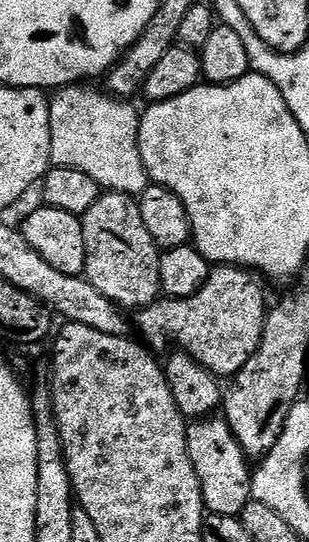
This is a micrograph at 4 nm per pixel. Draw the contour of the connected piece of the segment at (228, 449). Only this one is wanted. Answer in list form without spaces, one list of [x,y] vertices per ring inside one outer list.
[[[208,417],[194,420],[187,429],[187,448],[189,449],[189,461],[193,461],[193,469],[197,473],[197,481],[201,481],[204,508],[212,515],[239,516],[245,509],[245,505],[252,500],[251,476],[253,467],[239,442],[233,437],[233,429],[229,429],[226,419]]]

